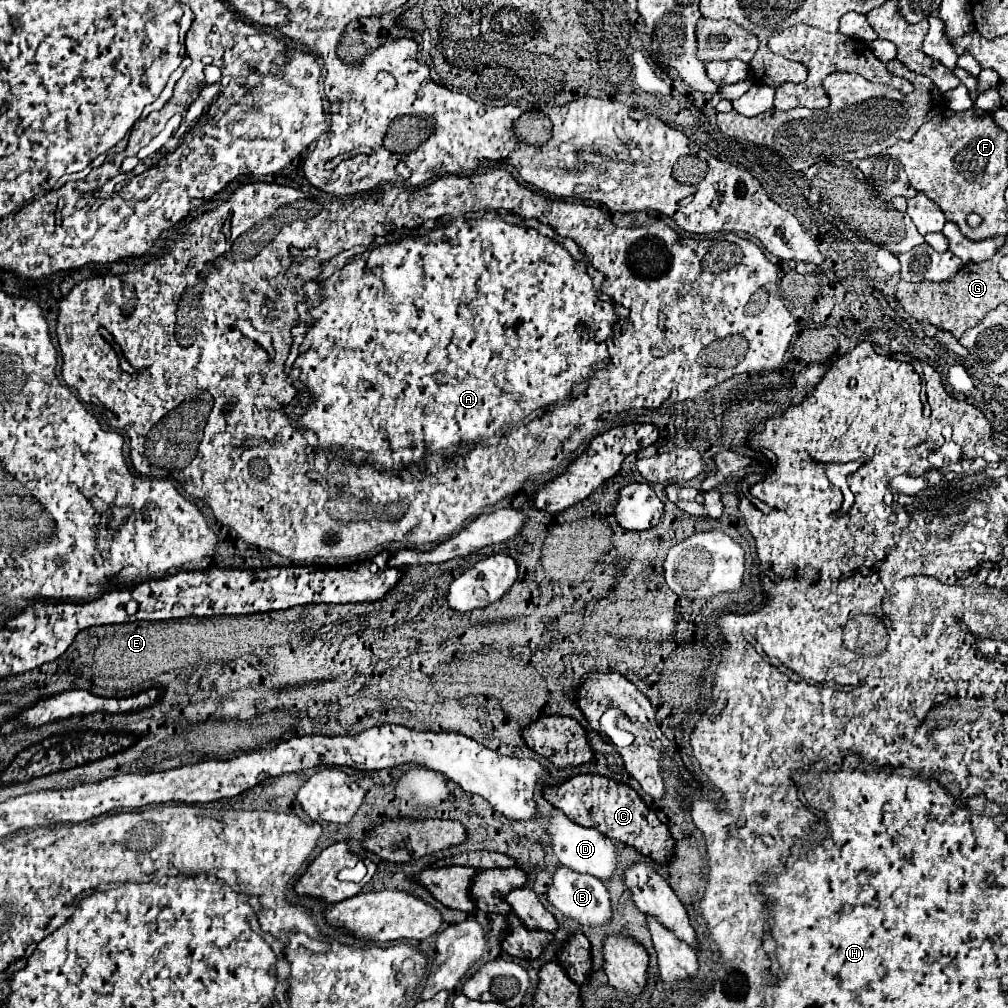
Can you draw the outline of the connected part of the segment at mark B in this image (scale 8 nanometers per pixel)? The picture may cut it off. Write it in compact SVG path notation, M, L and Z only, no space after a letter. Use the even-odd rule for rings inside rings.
M557 865L553 873L553 883L547 891L547 899L565 917L577 919L583 925L603 925L611 919L611 901L609 901L609 891L605 889L605 885L597 877L587 873L577 873L565 865Z

